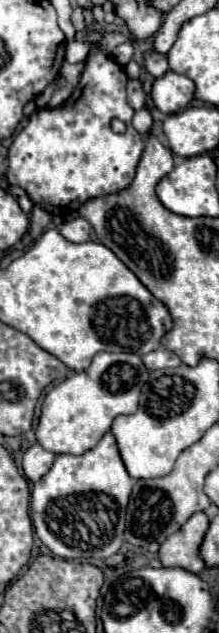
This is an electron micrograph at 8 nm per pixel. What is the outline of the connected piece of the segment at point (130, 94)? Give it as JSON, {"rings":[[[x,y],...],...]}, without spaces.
{"rings":[[[129,80],[129,84],[127,84],[127,102],[133,110],[141,110],[145,106],[145,92],[143,92],[139,80]]]}

